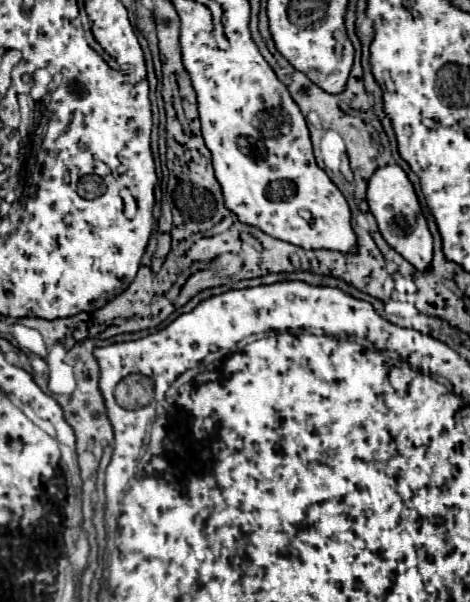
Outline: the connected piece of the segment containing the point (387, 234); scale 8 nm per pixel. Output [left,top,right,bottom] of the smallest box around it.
[366,164,432,270]

